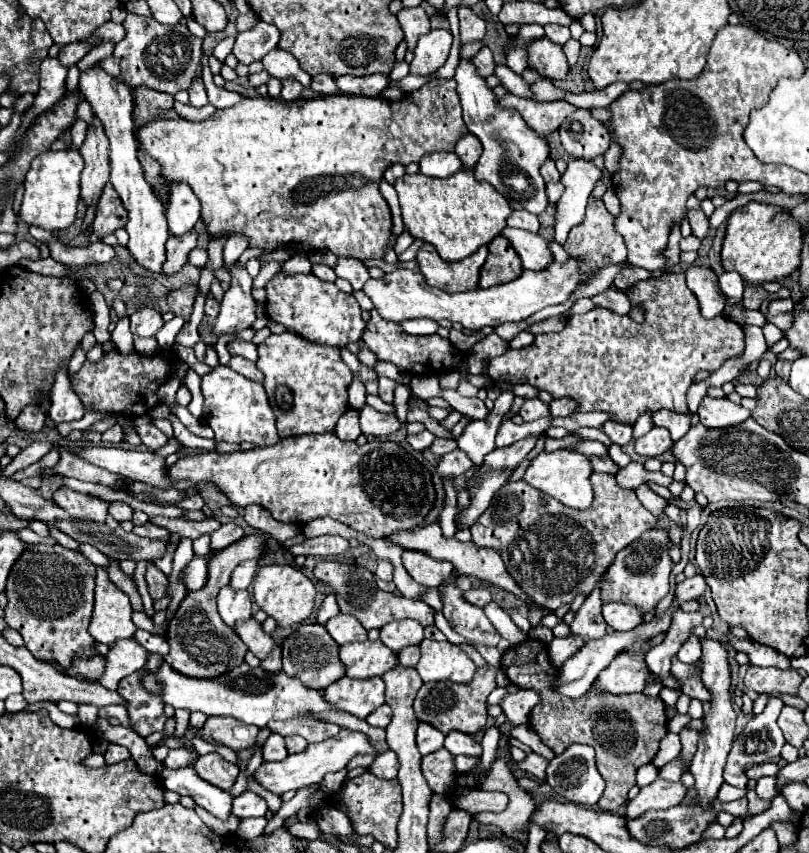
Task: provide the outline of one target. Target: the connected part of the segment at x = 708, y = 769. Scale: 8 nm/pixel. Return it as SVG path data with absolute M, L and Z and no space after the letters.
M703 639L703 657L701 657L701 681L705 689L711 693L711 711L703 717L703 729L699 735L699 745L695 757L691 761L689 771L695 777L697 789L697 805L709 807L711 801L717 797L719 787L723 785L723 767L727 761L727 753L731 751L731 741L735 735L735 721L737 715L733 711L731 701L731 671L729 671L729 655L727 647L715 639Z

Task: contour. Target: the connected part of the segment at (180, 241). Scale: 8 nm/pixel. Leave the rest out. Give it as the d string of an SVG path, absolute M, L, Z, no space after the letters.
M191 229L191 233L185 233L183 237L169 237L167 241L167 261L163 265L163 273L171 275L179 271L185 263L189 253L197 247L197 231Z

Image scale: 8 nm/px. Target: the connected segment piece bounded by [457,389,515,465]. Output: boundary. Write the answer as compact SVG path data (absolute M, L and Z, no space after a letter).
M511 389L501 391L499 399L495 401L495 409L485 419L471 421L465 431L457 437L457 447L469 455L475 465L483 463L483 457L495 449L495 433L501 425L503 415L511 409L515 395Z

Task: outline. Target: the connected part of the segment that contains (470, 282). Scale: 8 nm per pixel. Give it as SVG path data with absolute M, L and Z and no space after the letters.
M423 243L423 247L417 251L417 265L421 275L425 277L425 283L431 287L437 287L447 293L459 293L459 291L471 291L479 285L479 271L487 259L487 247L483 245L473 255L455 261L445 263L435 247L431 243Z

